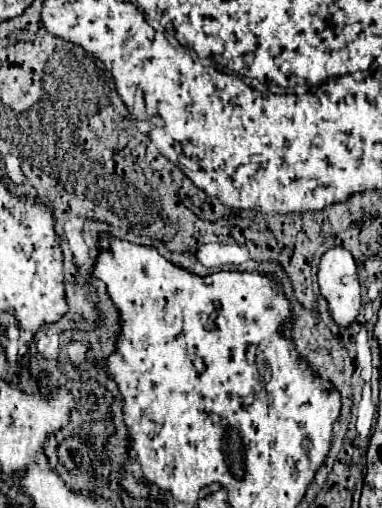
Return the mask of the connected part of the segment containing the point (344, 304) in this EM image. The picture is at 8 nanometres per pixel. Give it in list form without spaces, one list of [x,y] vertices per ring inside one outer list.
[[[331,248],[323,254],[319,264],[319,288],[329,304],[333,322],[347,328],[361,310],[361,286],[351,252],[345,248]]]

